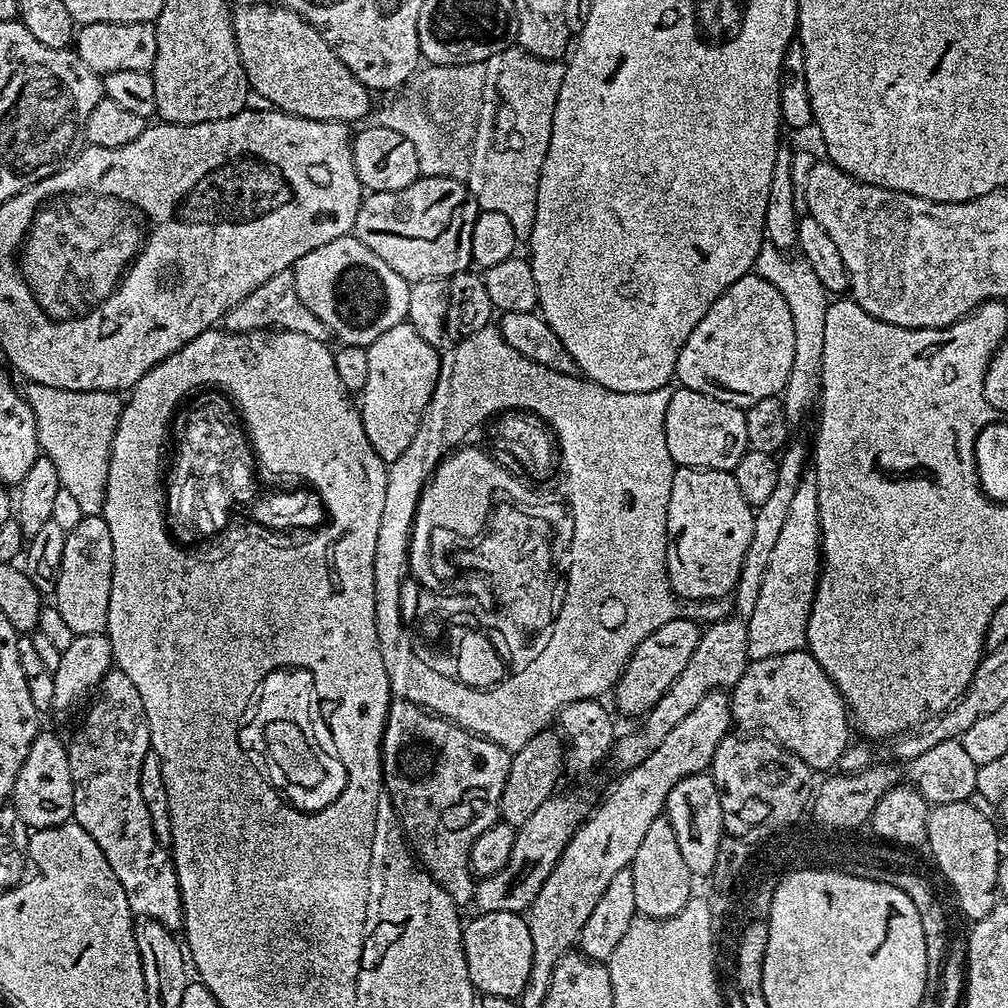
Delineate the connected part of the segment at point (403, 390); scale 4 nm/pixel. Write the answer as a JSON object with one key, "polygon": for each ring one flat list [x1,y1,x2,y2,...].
{"polygon":[[407,322,381,332,367,350,370,371,366,373,364,391,358,396,360,417,366,438,370,438,370,446,374,446,378,458,391,462,402,458,406,446,414,442,414,434,418,434,418,426,438,382,441,353]]}

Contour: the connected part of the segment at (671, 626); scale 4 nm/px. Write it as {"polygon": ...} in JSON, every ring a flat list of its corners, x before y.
{"polygon":[[677,618,666,622,666,626,658,626,654,634,650,634,634,650,628,659,628,664,616,682,614,697,616,696,617,713,625,712,628,716,643,717,651,712,652,707,666,694,668,687,674,683,686,670,690,658,700,641,701,625,696,625,692,620]]}

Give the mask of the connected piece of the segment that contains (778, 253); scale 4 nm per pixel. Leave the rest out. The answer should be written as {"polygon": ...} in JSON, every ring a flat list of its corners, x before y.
{"polygon":[[770,243,760,245,760,252,756,255,754,265,755,275,763,278,766,282,770,282,778,290,778,294,782,294,782,298,786,298,786,306,790,306,790,318,794,318,794,366,790,370,790,378,786,382,782,399,784,401,784,409,786,410,786,418,789,425,796,426,796,423,803,418,808,412,808,407,813,407,820,391,820,371,822,370,822,342,826,334,826,310,830,303,830,294,822,286,822,282,818,282,818,274,814,274,814,270,810,266,810,262,806,262,799,255,789,254,785,249,774,246]]}

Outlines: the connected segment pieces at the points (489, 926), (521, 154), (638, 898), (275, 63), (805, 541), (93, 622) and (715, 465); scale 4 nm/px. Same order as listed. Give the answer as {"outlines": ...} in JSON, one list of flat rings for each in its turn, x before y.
{"outlines":[[[482,912,464,924,466,970,477,993,518,998,528,985,534,942,530,942,527,919,518,912]],[[510,46,490,58,469,64,434,64,415,77,411,87,400,94,405,96,398,97,381,114,378,124,381,128,398,130,402,138,410,141,414,154,418,154,421,176,448,176,465,184,470,194,474,194,481,212,506,214,510,226,514,226,517,241,524,242,531,237,534,226,538,182,550,146,554,106,558,102,564,69,560,60,531,56,519,46]],[[662,814,654,822,650,822,650,830,646,830,642,846,638,846,638,854,630,867,634,878,634,902,639,915,664,920,668,916,677,916,688,901,693,899,694,877,686,862,682,862,682,850,678,850,678,838,667,815]],[[260,4,257,8,240,8,234,12,234,27,236,29,236,45,242,58,244,73,248,79,248,87,264,100,269,100,273,109,289,112,292,116,301,116,311,120,339,120,353,122,360,120,368,112,373,97,370,89,332,53,332,47,318,34,313,24,309,24,297,12,289,8,277,8]],[[805,478,798,486,798,494,794,494,790,502,790,511,778,534,770,566,766,566,766,574,762,578,762,590,758,590,758,602,751,616,747,617,749,661,798,651,807,645,808,619,821,567,818,490,815,479]],[[103,515,85,516,78,526,67,529,66,546,62,546,62,570,54,593,54,606,62,614,73,636,95,636,108,626,108,607,114,574,114,546,110,542,110,526]],[[677,387,670,398,670,406,666,406,666,450,670,450,673,465,681,468,709,468,719,472,735,473,738,462,742,462,745,452,749,451,746,438,745,409,734,406,730,402,718,402,718,398,710,398,706,394,698,394,698,390]]]}

